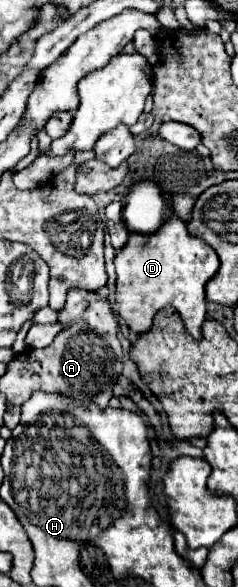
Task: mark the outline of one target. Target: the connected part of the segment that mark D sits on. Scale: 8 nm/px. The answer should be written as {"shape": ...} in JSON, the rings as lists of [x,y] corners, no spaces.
{"shape":[[[172,214],[162,228],[158,228],[158,232],[146,236],[146,234],[138,234],[134,232],[126,246],[116,254],[114,258],[116,262],[116,304],[118,304],[118,314],[120,318],[128,324],[128,328],[136,334],[144,334],[150,330],[152,320],[156,316],[158,310],[162,310],[164,306],[176,306],[176,310],[180,312],[184,326],[188,330],[188,334],[194,340],[202,338],[202,322],[206,320],[206,294],[204,294],[204,286],[206,282],[218,272],[220,268],[220,260],[214,252],[214,248],[210,244],[206,244],[204,240],[192,236],[186,228],[186,222],[182,218],[178,218],[176,214]]]}

